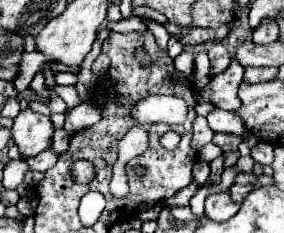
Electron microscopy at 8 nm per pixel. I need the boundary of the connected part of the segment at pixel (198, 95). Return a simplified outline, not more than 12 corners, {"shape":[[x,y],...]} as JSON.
{"shape":[[237,60],[207,86],[195,90],[195,100],[223,110],[241,106],[237,88],[244,67]]}

